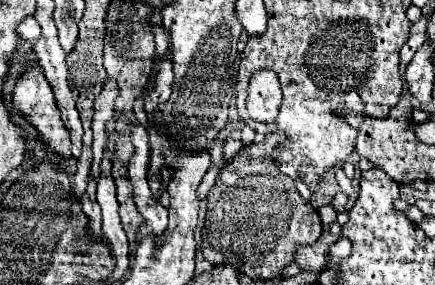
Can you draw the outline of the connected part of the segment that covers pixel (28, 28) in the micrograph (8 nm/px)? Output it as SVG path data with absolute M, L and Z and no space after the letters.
M31 16L31 18L25 18L25 20L17 26L17 34L19 34L23 40L37 42L39 36L41 36L41 26L39 26L39 22Z

